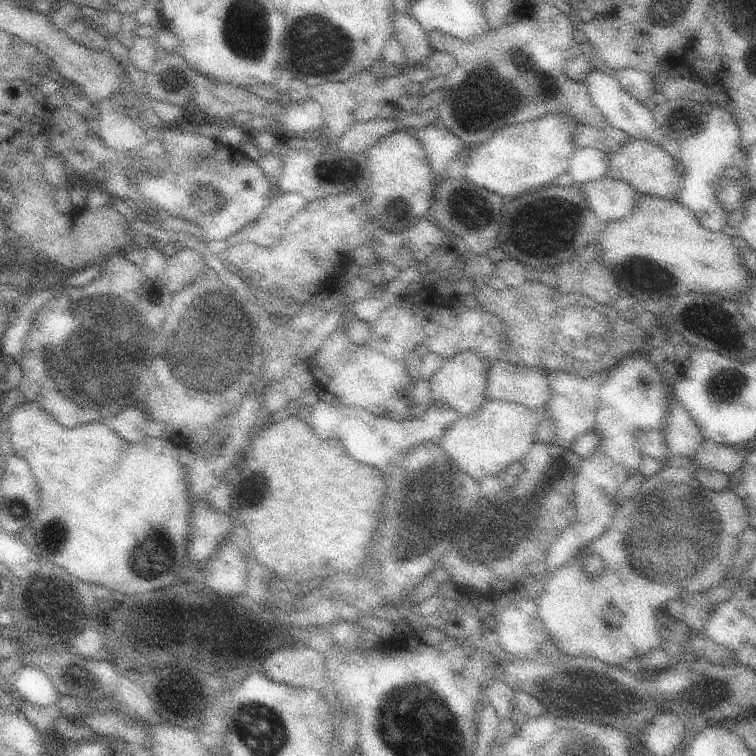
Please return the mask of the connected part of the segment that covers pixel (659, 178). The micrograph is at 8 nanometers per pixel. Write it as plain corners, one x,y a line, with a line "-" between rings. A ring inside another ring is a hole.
629,136
627,142
619,150
607,152
607,156
609,156
609,174
607,176
631,184
641,196
675,200
683,186
683,176
677,166
675,154
671,150
665,150
661,142
655,142
651,138

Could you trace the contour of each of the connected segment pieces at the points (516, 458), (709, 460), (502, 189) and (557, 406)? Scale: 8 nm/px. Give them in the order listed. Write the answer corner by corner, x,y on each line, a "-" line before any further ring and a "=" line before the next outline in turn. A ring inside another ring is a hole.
485,400
473,416
463,416
445,428
439,446
459,470
469,474
473,480
481,480
483,476
503,472
503,468
511,466
511,462
521,462
527,450
537,442
537,428
537,414
529,412
525,406
501,400
=
705,440
703,446
699,448
699,452
691,458
697,466
703,466
707,470
715,470
715,472
723,472
727,476
731,476
735,470
743,468
745,458
747,458
747,446
721,446
715,444
711,440
=
543,116
531,124
503,126
483,144
467,148
463,154
467,160
465,178
501,198
515,198
527,190
551,186
557,182
557,176
567,172
569,158
577,150
573,144
575,126
577,122
571,116
=
543,370
543,374
549,382
551,392
549,392
547,404
541,410
541,416
547,416
553,422
555,432
557,432
555,444
569,450
573,440
579,434
587,434
587,432
595,430
593,426
595,426
595,412
599,406
599,390
601,390
603,382
607,380
607,370
599,370
599,374
595,374
591,378
581,378
571,372
549,372
549,370

